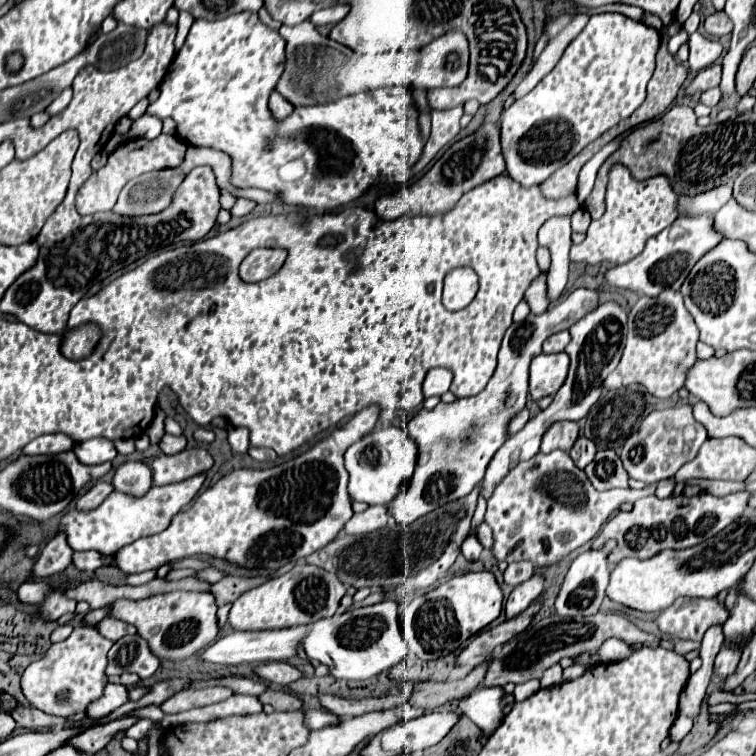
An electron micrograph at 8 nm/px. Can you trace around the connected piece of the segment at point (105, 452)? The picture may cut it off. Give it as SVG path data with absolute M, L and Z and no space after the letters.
M103 437L87 439L83 443L77 443L73 447L73 453L85 465L97 465L107 461L113 461L115 455L117 455L113 443Z

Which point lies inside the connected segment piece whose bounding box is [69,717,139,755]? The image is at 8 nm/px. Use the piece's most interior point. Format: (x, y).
(93, 740)

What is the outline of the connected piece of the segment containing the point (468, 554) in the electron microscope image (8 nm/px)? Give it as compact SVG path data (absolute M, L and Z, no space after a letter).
M469 535L469 537L465 539L465 543L463 543L461 551L463 551L463 555L465 555L465 559L467 559L467 561L477 561L477 559L481 557L483 545L477 541L477 537L475 537L475 535Z

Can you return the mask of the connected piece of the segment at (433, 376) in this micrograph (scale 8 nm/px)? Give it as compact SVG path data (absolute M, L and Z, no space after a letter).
M433 368L428 371L427 377L425 377L425 383L423 383L423 393L425 398L433 396L441 396L449 391L449 385L451 385L453 379L453 373L449 369Z

